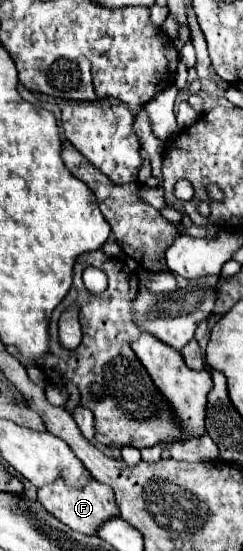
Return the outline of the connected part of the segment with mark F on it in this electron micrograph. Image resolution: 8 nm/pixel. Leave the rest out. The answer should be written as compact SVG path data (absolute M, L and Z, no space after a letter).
M59 476L59 480L39 488L37 500L45 506L45 510L49 514L53 514L57 520L61 520L71 530L81 532L81 534L95 534L99 524L103 524L111 516L119 514L111 488L107 488L105 484L99 484L95 478L89 478L89 482L83 488L67 488L65 480Z

